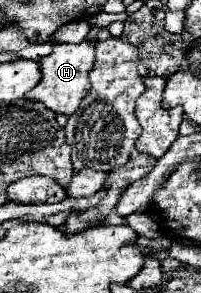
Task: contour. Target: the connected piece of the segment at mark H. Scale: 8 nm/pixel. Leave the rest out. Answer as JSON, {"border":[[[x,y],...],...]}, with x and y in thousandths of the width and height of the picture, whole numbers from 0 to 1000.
{"border":[[[413,137],[403,150],[274,150],[264,177],[194,205],[214,266],[204,280],[134,321],[134,334],[214,348],[244,375],[274,389],[333,389],[353,396],[383,369],[393,348],[433,328],[453,280],[443,280],[443,246],[473,212],[473,143]]]}

